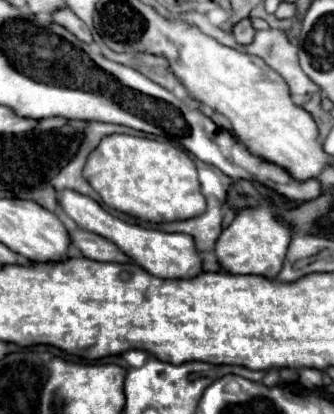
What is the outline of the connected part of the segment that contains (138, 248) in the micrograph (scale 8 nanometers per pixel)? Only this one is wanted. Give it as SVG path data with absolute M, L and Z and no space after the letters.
M64 189L58 193L58 203L62 205L64 213L76 221L76 225L84 231L96 233L104 239L108 239L110 243L114 243L124 255L130 257L132 263L136 263L138 267L146 269L148 273L152 273L154 277L164 277L164 279L188 279L194 277L202 271L202 261L200 255L194 247L192 237L188 237L186 233L166 233L166 231L158 231L158 229L146 229L134 223L126 223L114 215L110 215L108 211L104 211L94 199L80 195L72 189Z

